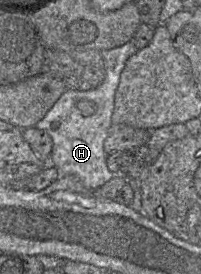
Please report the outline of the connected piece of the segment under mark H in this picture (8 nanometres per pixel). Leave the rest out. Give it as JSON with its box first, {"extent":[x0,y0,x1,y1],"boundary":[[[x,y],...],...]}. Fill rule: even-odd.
{"extent":[35,41,138,191],"boundary":[[[130,41],[120,47],[99,51],[102,53],[106,70],[106,77],[102,84],[89,91],[67,89],[45,117],[35,125],[37,129],[45,130],[52,138],[49,165],[55,166],[62,175],[77,176],[84,187],[90,191],[101,187],[115,175],[108,169],[106,164],[107,154],[104,151],[104,141],[112,125],[111,117],[120,75],[127,60],[138,49]],[[79,100],[93,101],[96,104],[96,112],[91,116],[84,117],[76,107]]]}

